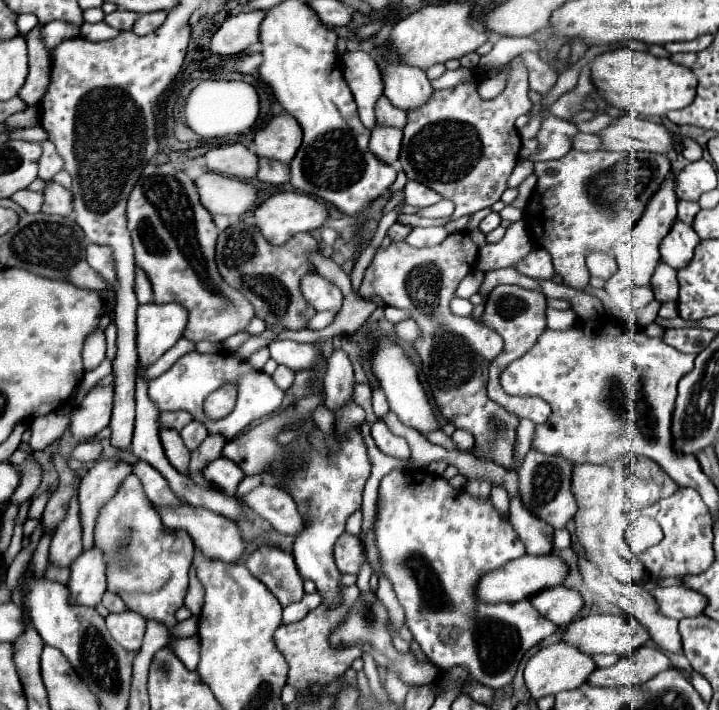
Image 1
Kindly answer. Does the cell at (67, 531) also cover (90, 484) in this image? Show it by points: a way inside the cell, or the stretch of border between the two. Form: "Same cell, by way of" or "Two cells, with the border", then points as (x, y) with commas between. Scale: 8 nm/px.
Two cells, with the border (78, 496), (78, 502), (80, 505), (79, 515), (82, 527), (82, 548), (84, 552)

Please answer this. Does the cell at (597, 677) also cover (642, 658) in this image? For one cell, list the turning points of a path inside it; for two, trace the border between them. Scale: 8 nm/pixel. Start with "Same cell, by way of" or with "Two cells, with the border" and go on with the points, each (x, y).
Same cell, by way of (635, 669)

